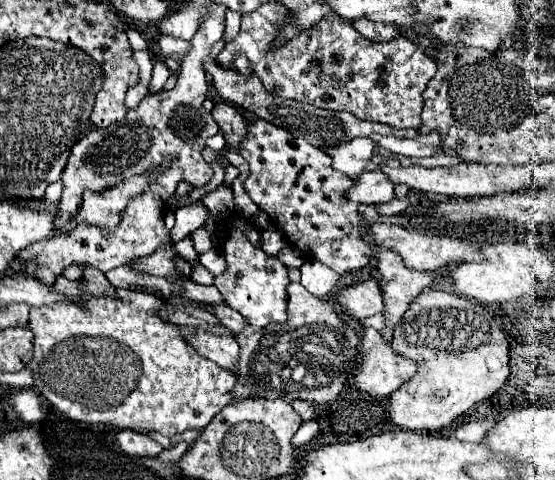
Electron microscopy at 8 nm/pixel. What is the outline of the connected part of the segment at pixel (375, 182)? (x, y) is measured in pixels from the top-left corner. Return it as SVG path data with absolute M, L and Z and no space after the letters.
M363 171L355 177L355 187L347 191L347 199L359 205L379 205L395 199L395 185L379 171Z

